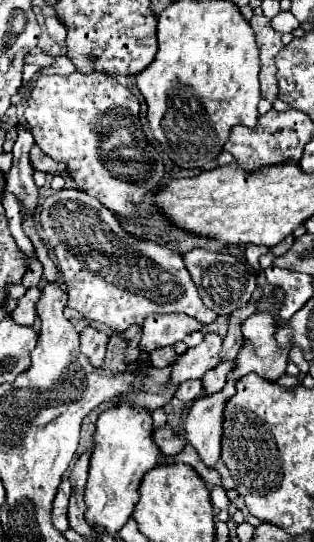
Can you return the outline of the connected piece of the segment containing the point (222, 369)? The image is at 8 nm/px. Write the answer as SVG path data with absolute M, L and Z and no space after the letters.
M222 361L218 367L206 371L206 375L202 377L202 385L208 395L220 391L226 385L226 375L230 373L230 369L234 369L234 361Z

